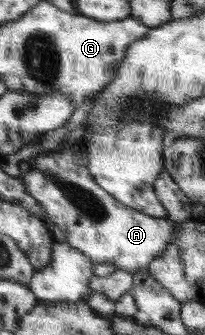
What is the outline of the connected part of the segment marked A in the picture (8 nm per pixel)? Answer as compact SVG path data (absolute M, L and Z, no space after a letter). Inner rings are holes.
M70 144L66 152L43 153L29 160L30 171L19 176L20 180L24 182L26 190L44 208L48 219L60 227L65 243L87 255L94 265L104 262L112 263L116 269L133 274L147 268L148 263L152 263L156 257L160 257L164 253L164 247L168 247L172 243L172 239L176 237L176 231L180 227L178 222L170 220L168 217L159 218L146 215L142 211L120 203L110 193L106 193L90 175L87 168L87 157L82 150L78 150L78 145Z

